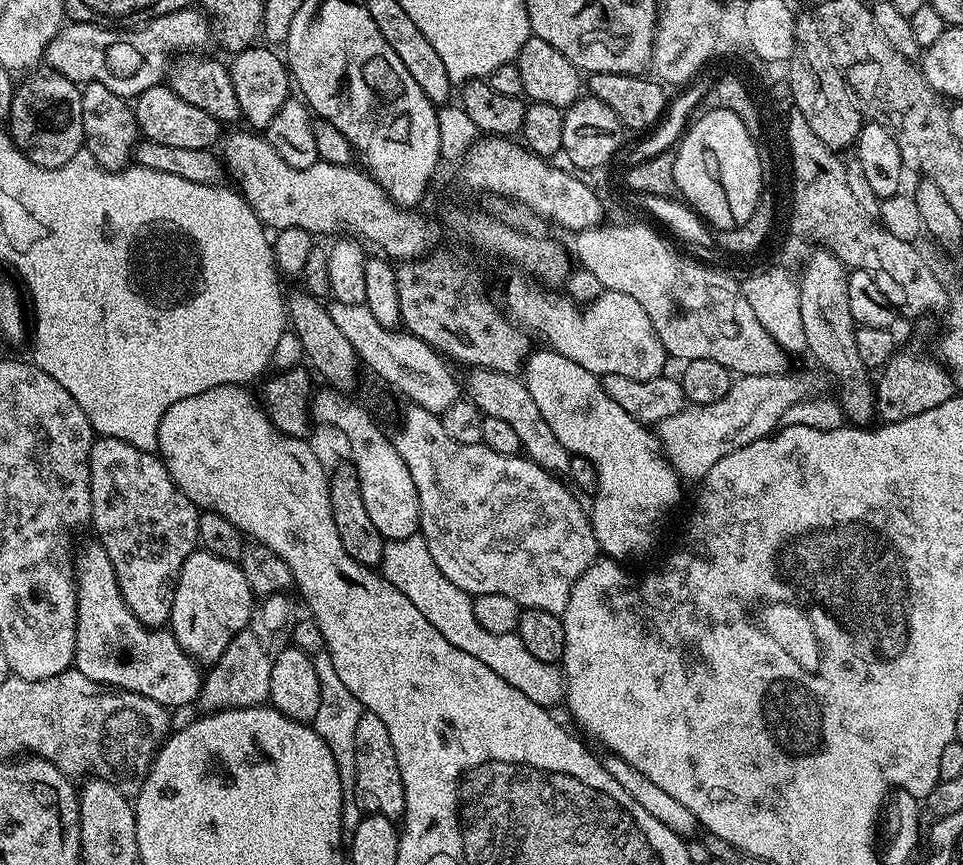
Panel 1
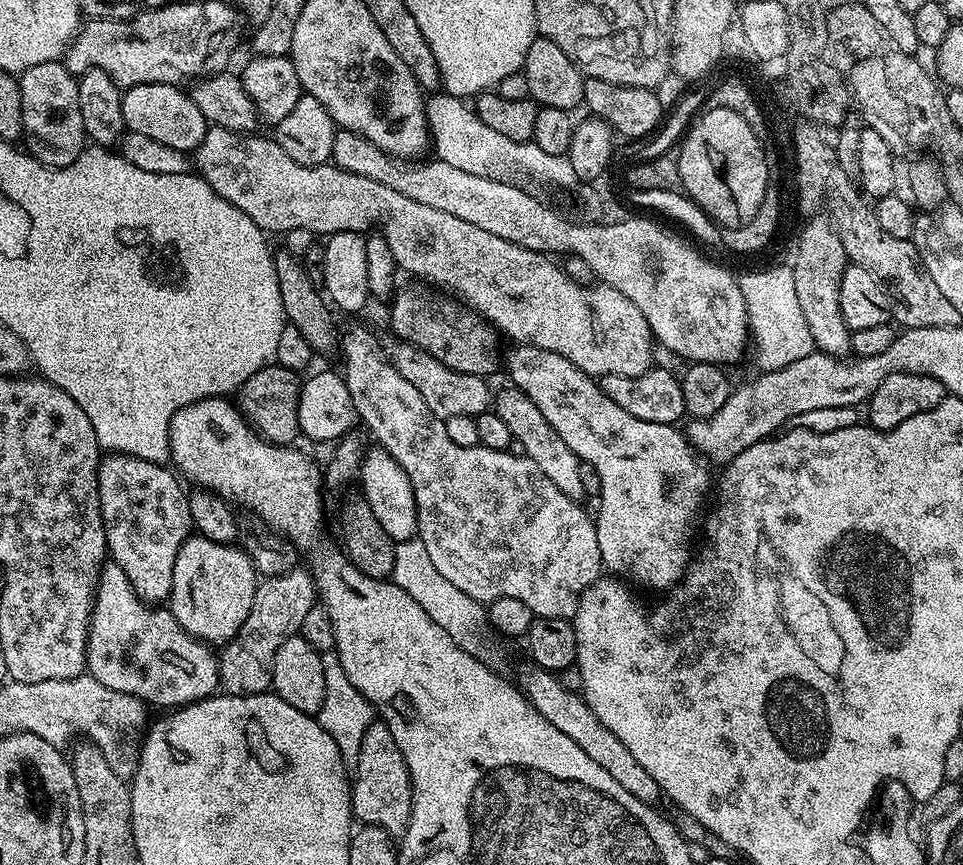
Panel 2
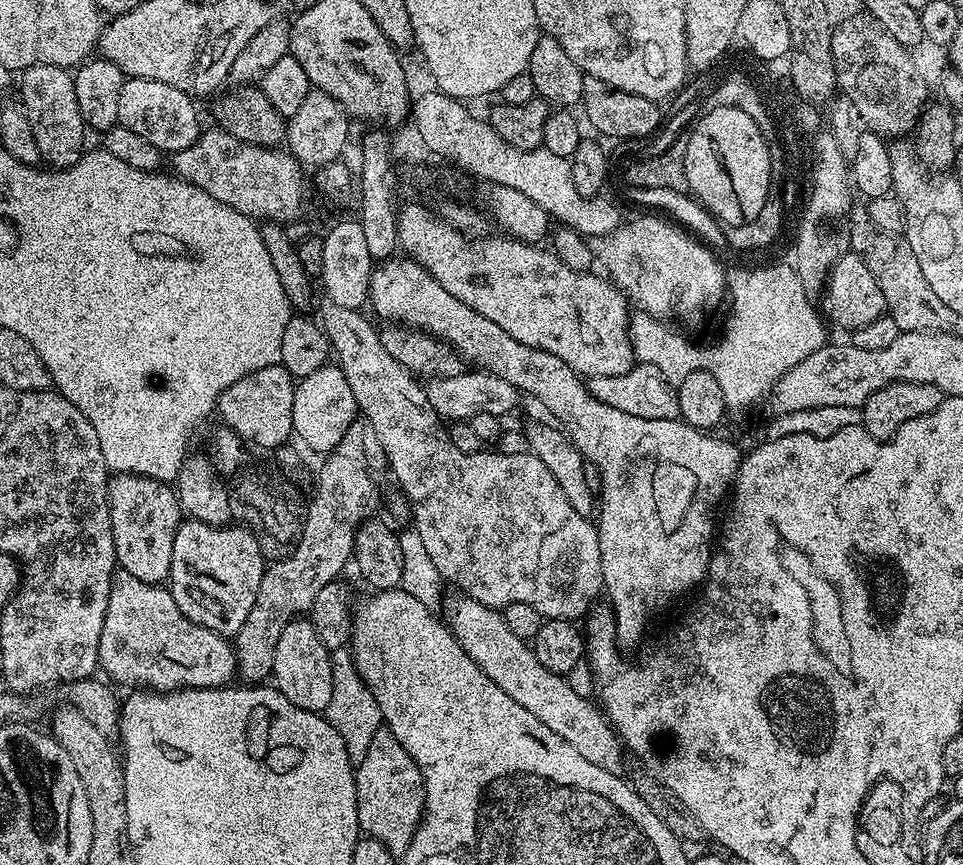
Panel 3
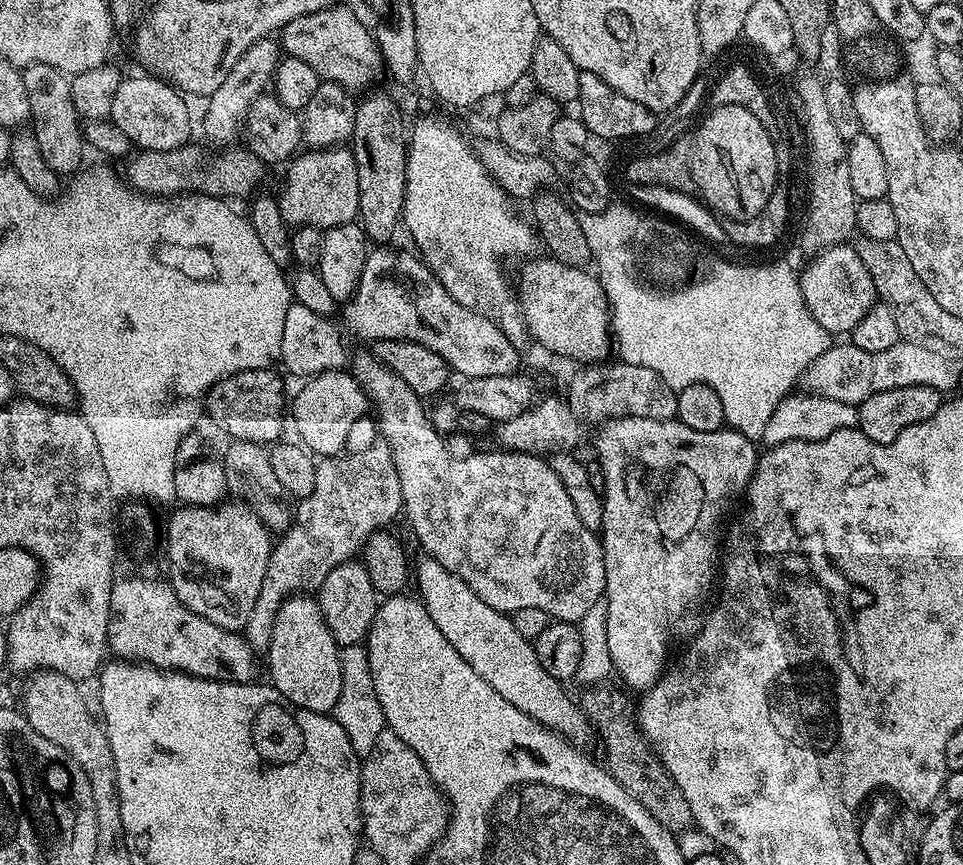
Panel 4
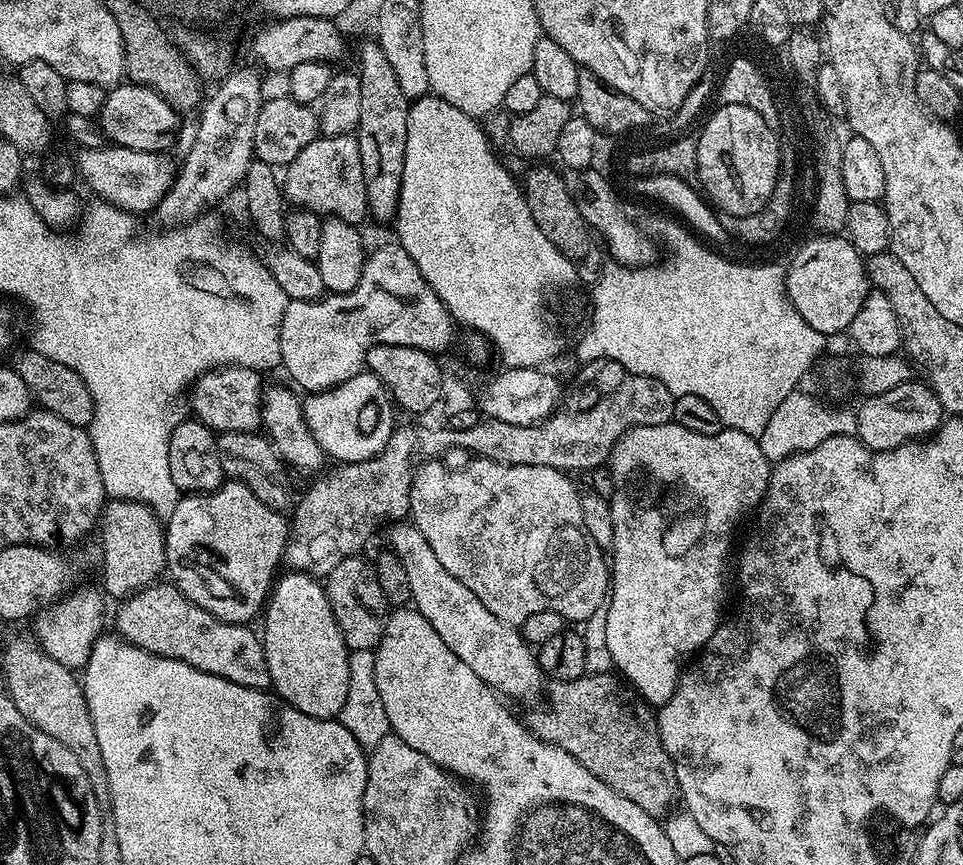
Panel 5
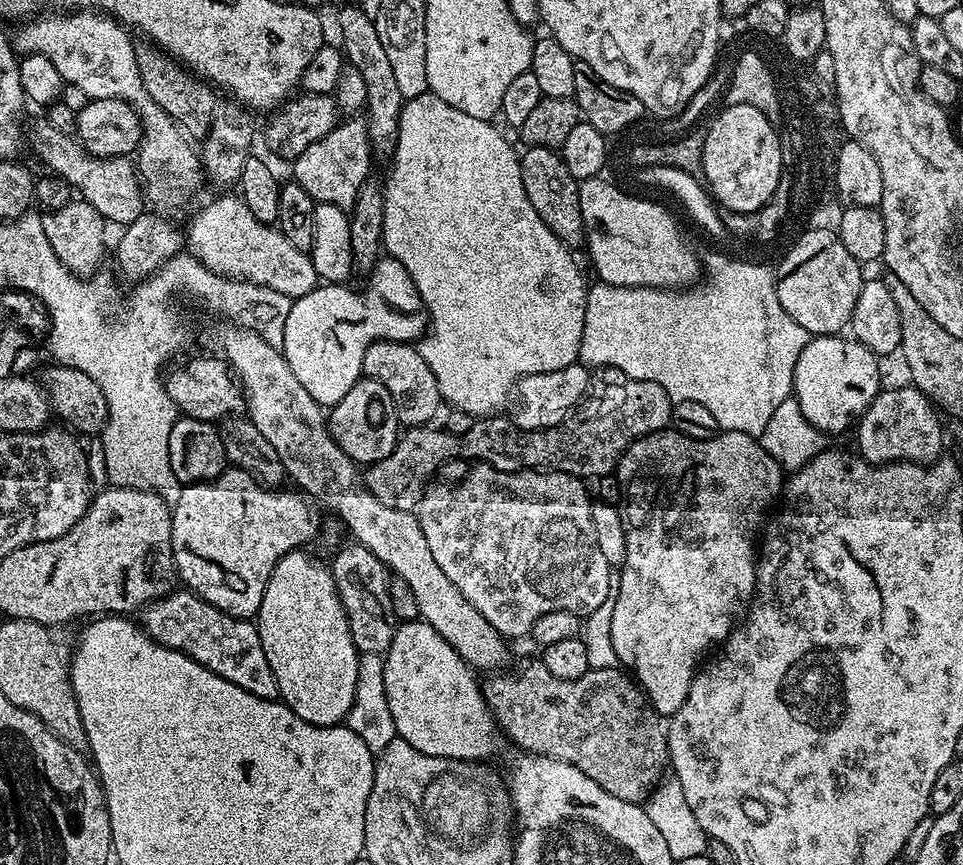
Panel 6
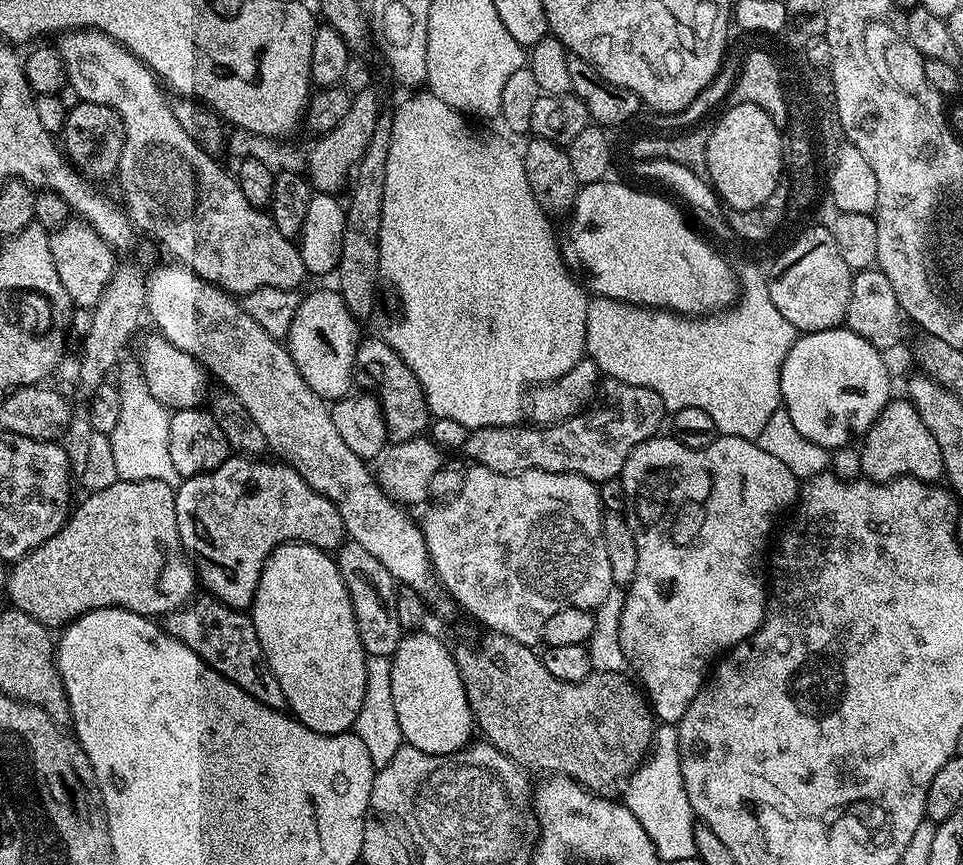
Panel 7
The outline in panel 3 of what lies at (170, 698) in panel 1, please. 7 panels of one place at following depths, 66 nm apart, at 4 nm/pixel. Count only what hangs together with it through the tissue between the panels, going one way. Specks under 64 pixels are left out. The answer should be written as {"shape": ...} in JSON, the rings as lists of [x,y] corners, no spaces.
{"shape":[[[123,570],[117,571],[112,581],[110,602],[106,606],[106,622],[102,622],[98,658],[99,671],[104,671],[103,675],[109,681],[132,684],[128,686],[136,690],[177,692],[180,688],[223,688],[231,685],[237,675],[236,650],[225,637],[214,630],[206,630],[206,626],[198,626],[198,622],[190,622],[190,618],[178,610],[178,602],[174,602],[167,587],[138,582],[134,574],[126,574]]]}

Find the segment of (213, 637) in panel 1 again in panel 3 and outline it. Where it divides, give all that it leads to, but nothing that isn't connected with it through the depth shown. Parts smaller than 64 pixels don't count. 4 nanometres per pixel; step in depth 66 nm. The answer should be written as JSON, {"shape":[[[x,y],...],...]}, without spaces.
{"shape":[[[185,519],[178,526],[178,534],[174,534],[174,558],[168,575],[170,591],[174,602],[178,602],[178,610],[182,610],[190,622],[198,622],[198,626],[206,626],[206,630],[214,630],[225,638],[235,637],[236,632],[242,630],[242,622],[246,622],[250,606],[254,606],[254,598],[258,598],[258,586],[266,567],[266,557],[254,534],[243,526],[232,527],[215,528],[206,522]]]}

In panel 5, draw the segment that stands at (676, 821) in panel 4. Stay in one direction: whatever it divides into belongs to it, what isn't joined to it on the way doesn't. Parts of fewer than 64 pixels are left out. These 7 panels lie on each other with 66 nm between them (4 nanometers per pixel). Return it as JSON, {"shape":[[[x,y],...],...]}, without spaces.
{"shape":[[[611,671],[589,672],[573,680],[549,683],[546,696],[547,692],[548,705],[526,716],[529,730],[539,740],[557,744],[578,758],[594,778],[606,782],[622,798],[630,798],[634,806],[642,806],[646,814],[664,818],[677,807],[680,783],[676,767],[662,746],[653,709],[631,684]]]}

